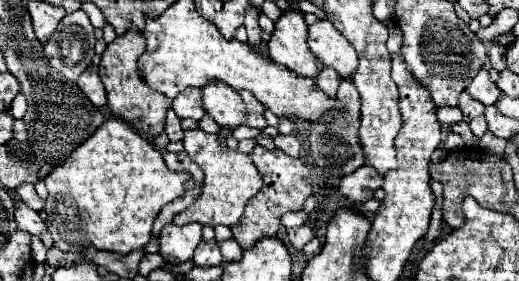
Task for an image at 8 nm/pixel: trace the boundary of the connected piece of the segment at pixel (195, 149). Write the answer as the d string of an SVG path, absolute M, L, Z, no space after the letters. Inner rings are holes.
M187 130L183 144L189 158L203 170L205 182L203 182L201 196L193 202L189 210L177 214L173 218L173 224L185 226L185 224L197 222L201 226L211 226L211 228L219 224L225 224L229 228L237 226L243 218L245 204L249 202L249 198L253 198L261 190L261 184L263 184L251 158L239 150L229 150L229 148L223 150L219 146L217 134L207 134L203 130Z

